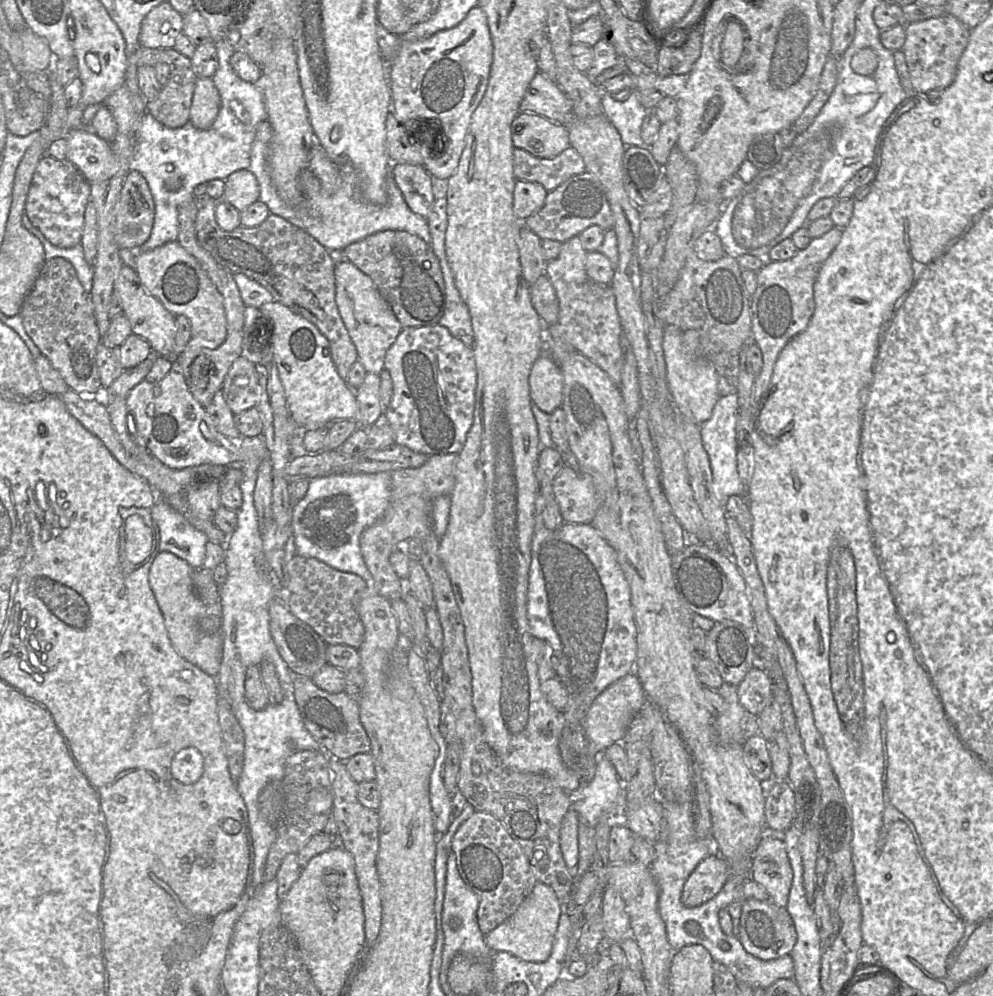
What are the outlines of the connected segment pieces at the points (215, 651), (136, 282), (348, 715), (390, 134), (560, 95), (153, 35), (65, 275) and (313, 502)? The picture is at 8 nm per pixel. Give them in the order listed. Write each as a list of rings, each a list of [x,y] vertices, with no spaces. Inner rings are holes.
[[[159,552],[149,571],[149,584],[164,618],[169,639],[175,651],[185,660],[212,677],[219,673],[223,655],[222,633],[205,634],[199,628],[199,620],[205,608],[197,596],[193,569],[186,561],[170,552]]]
[[[123,265],[114,281],[113,293],[121,300],[123,315],[128,319],[132,333],[145,339],[157,355],[165,357],[174,362],[179,355],[175,352],[175,337],[177,327],[175,315],[169,312],[153,296],[143,288],[136,271],[127,265]]]
[[[302,675],[296,676],[293,686],[294,697],[306,729],[329,756],[346,761],[356,754],[370,753],[370,739],[361,724],[357,701],[344,691],[326,692],[312,679]]]
[[[392,112],[386,119],[386,149],[392,163],[423,165],[420,147],[409,140],[404,126]]]
[[[540,72],[530,82],[519,109],[522,113],[536,113],[563,126],[569,125],[574,118],[568,97],[554,80]]]
[[[167,1],[153,8],[143,19],[138,37],[139,46],[150,49],[173,48],[177,37],[182,34],[183,15],[172,8]]]
[[[63,259],[45,261],[31,291],[25,298],[19,315],[29,338],[72,391],[80,396],[102,396],[96,365],[96,349],[101,343],[101,335],[96,323],[91,295],[82,288],[71,264]]]
[[[390,472],[338,473],[311,479],[305,497],[295,502],[292,508],[291,524],[296,555],[315,558],[336,570],[355,574],[372,585],[373,577],[363,559],[359,539],[361,533],[381,518],[386,511],[390,498],[390,481]]]

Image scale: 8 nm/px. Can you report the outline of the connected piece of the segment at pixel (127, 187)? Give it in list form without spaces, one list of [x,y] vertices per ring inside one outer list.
[[[130,171],[114,207],[114,241],[121,250],[138,250],[150,237],[154,201],[145,178]]]

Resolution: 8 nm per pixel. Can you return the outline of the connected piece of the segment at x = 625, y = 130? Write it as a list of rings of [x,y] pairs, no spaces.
[[[631,91],[625,102],[615,100],[611,94],[602,93],[604,115],[614,125],[626,147],[650,148],[641,138],[642,123],[649,113],[640,103],[639,91]]]

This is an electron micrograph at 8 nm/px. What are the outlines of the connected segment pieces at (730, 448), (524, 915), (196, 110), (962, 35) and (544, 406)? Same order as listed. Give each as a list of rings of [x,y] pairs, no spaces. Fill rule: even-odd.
[[[737,393],[720,397],[713,408],[711,417],[700,425],[702,442],[712,471],[713,491],[724,507],[730,496],[744,496],[747,492],[747,487],[741,481],[737,468],[736,421],[738,409]]]
[[[537,882],[518,909],[503,923],[485,935],[485,942],[493,952],[508,952],[529,962],[544,962],[552,952],[562,902],[548,885]]]
[[[197,77],[189,122],[198,129],[209,128],[220,109],[220,96],[212,78]]]
[[[947,13],[906,24],[906,37],[901,50],[905,55],[914,93],[924,94],[929,90],[942,92],[953,82],[959,58],[968,44],[970,31],[957,18]]]
[[[541,354],[534,362],[530,376],[530,397],[544,413],[552,414],[563,402],[563,375],[559,364]]]

